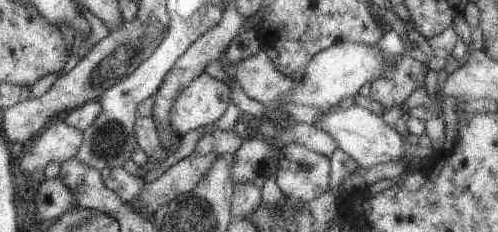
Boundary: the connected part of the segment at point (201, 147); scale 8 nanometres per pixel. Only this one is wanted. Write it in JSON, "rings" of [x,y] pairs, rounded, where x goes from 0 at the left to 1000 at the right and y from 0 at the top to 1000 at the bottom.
{"rings":[[[436,547],[420,552],[420,560],[398,591],[392,647],[386,655],[392,668],[412,668],[416,659],[432,659],[434,668],[444,668],[444,659],[470,664],[494,603],[484,599],[480,582],[472,582],[468,547],[458,560],[442,560]]]}

